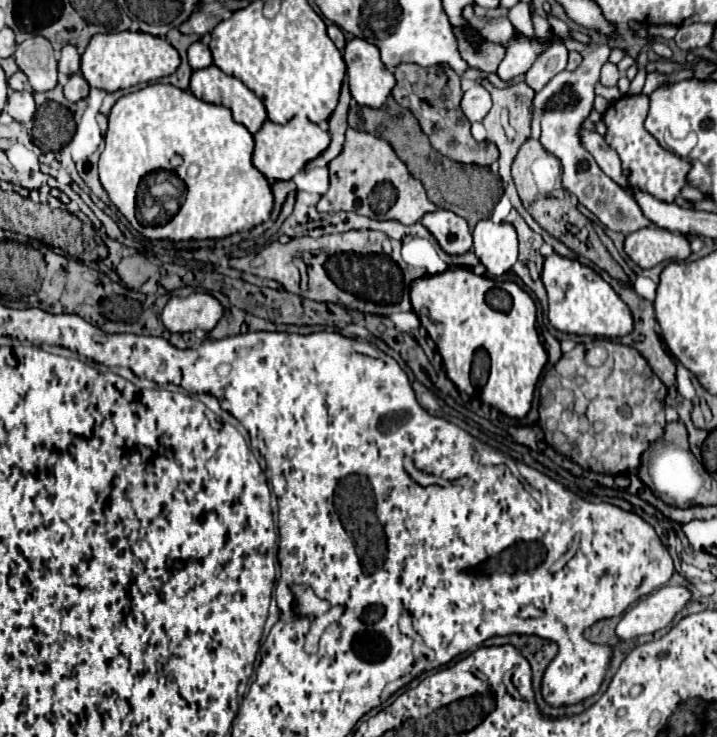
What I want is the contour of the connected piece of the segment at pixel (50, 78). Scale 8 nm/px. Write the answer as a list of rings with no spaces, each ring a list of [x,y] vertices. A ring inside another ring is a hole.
[[[33,36],[17,46],[17,66],[27,74],[33,92],[47,92],[57,86],[57,60],[49,40]]]

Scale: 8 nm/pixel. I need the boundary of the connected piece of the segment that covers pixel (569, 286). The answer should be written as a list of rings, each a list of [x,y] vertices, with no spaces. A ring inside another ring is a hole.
[[[559,254],[545,258],[541,280],[549,294],[549,322],[559,332],[621,338],[633,330],[633,316],[615,290],[589,266]]]

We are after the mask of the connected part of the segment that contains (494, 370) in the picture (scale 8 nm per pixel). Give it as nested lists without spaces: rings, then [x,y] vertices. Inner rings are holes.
[[[449,268],[443,274],[415,280],[411,286],[411,304],[421,320],[421,326],[437,344],[449,380],[459,390],[471,396],[475,394],[471,366],[475,352],[485,350],[491,358],[491,370],[487,384],[479,392],[481,402],[493,406],[509,418],[525,418],[529,414],[539,376],[547,364],[547,352],[539,342],[535,302],[525,290],[515,282],[497,284],[491,278],[477,276],[467,268]],[[495,286],[511,294],[513,306],[507,314],[493,310],[485,302],[485,294]]]

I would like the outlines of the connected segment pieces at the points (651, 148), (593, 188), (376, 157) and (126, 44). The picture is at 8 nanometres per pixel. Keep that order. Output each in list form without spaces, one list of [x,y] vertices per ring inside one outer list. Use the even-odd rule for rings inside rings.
[[[625,94],[619,100],[611,102],[607,112],[603,114],[603,124],[607,126],[605,142],[619,154],[621,168],[627,168],[627,186],[637,188],[645,194],[655,196],[661,202],[675,202],[675,198],[681,194],[681,188],[687,186],[687,174],[691,164],[685,158],[679,158],[677,154],[665,150],[659,146],[659,142],[645,130],[643,122],[649,110],[649,96],[645,94]]]
[[[581,44],[581,50],[583,50],[581,52],[583,62],[575,72],[569,72],[569,70],[559,72],[541,92],[535,94],[533,110],[543,110],[539,140],[547,152],[555,154],[561,160],[563,186],[575,198],[579,198],[579,204],[589,208],[609,230],[621,232],[627,236],[645,226],[653,226],[653,222],[649,218],[645,218],[645,214],[641,212],[639,204],[633,200],[631,194],[627,194],[619,184],[613,184],[613,180],[609,180],[609,176],[605,176],[605,172],[601,172],[601,168],[597,166],[593,156],[579,142],[579,130],[583,126],[583,120],[593,110],[593,96],[595,96],[593,88],[599,80],[599,70],[609,60],[611,48]]]
[[[347,130],[343,152],[329,164],[331,186],[319,200],[319,212],[357,212],[375,220],[397,220],[401,224],[415,224],[427,212],[435,212],[437,206],[429,202],[425,188],[415,180],[407,166],[397,158],[393,148],[383,140],[367,132]]]
[[[111,32],[93,36],[93,40],[81,56],[81,74],[89,82],[89,86],[115,92],[143,82],[165,78],[173,74],[179,68],[179,64],[181,58],[177,50],[165,38],[149,36],[145,32]]]

